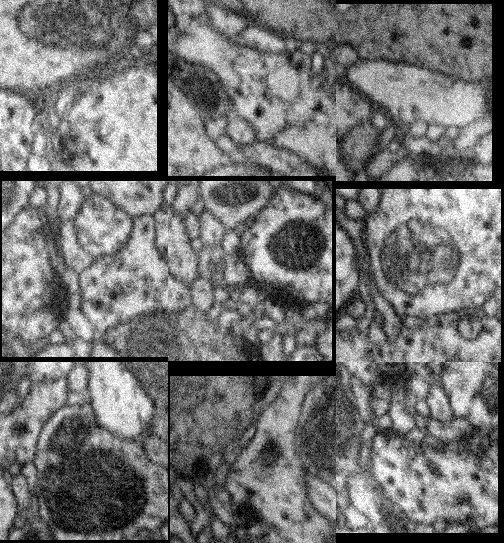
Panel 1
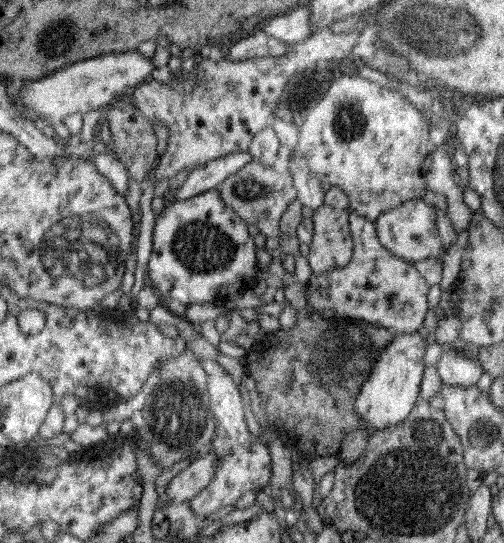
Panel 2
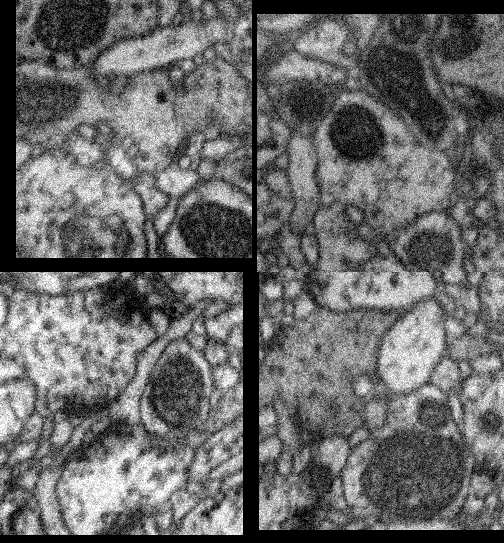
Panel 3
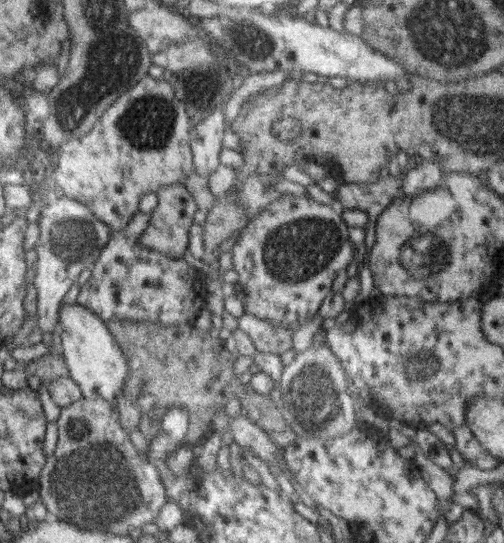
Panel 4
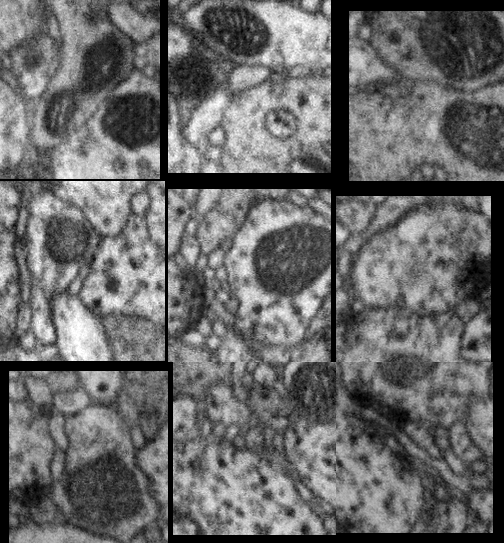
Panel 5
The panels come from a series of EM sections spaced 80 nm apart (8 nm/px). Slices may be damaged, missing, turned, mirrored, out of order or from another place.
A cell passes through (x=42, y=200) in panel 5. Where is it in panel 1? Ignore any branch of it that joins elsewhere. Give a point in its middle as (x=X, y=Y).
(x=104, y=228)

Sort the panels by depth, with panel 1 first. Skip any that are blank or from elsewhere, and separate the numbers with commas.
1, 2, 3, 4, 5

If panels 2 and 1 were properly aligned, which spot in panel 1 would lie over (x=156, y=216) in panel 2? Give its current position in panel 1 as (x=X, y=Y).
(x=344, y=224)

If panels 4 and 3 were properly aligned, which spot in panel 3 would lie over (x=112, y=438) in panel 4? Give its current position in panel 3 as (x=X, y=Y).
(x=398, y=424)

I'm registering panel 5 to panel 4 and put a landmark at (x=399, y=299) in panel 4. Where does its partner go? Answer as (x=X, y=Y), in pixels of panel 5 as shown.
(x=385, y=313)

